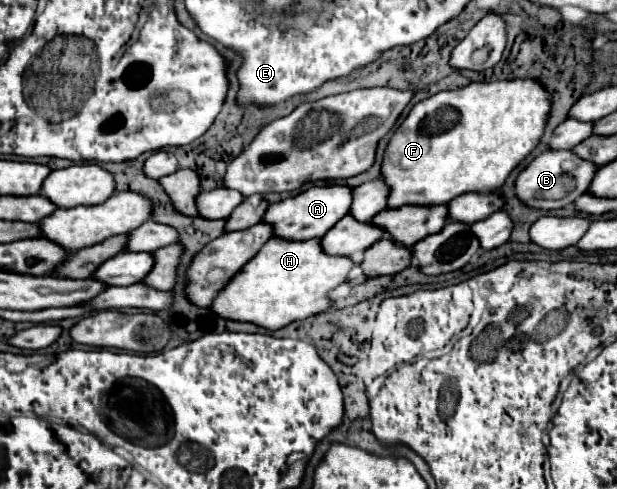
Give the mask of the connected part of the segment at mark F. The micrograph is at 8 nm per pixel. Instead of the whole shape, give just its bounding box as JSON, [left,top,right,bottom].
[382,79,550,209]

